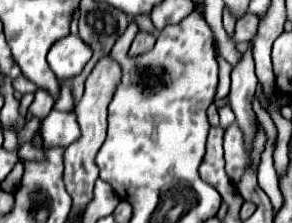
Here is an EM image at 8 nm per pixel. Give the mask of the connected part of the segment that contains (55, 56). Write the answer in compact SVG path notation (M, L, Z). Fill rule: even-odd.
M70 34L50 48L46 60L58 80L70 80L84 68L90 56L92 50L88 50L88 44L80 36Z

